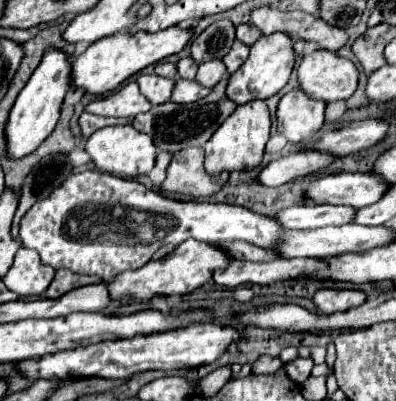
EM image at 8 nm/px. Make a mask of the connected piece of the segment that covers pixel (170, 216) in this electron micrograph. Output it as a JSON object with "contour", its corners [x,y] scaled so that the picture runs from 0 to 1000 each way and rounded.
{"contour":[[[255,426],[179,431],[119,496],[93,501],[48,561],[58,616],[88,621],[104,636],[104,656],[199,686],[245,686],[260,701],[290,696],[290,686],[260,681],[301,686],[361,666],[381,636],[422,606],[452,611],[487,591],[518,606],[624,601],[694,621],[715,576],[699,546],[604,511],[442,501],[396,486],[351,451]]]}

